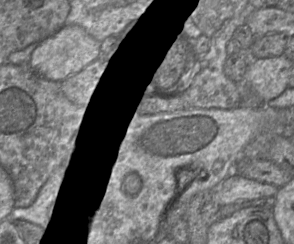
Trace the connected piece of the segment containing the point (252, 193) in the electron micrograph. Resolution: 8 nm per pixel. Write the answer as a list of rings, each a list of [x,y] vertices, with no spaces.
[[[231,173],[211,192],[214,201],[221,207],[236,202],[275,197],[277,190],[278,188],[272,184]]]

